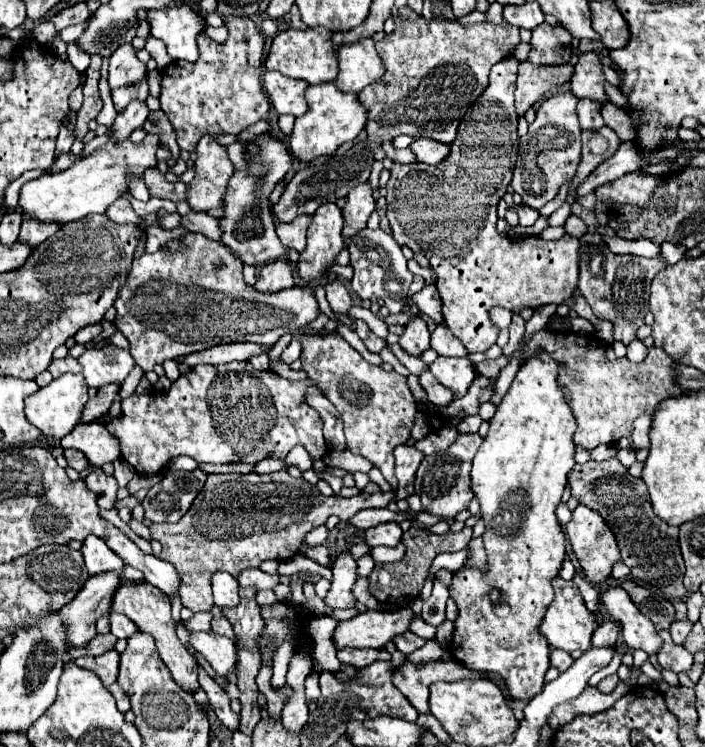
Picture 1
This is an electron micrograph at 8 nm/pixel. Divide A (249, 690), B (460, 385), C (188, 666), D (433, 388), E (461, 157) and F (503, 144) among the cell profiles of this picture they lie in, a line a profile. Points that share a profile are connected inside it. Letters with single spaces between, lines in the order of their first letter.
A
B
C
D
E F

